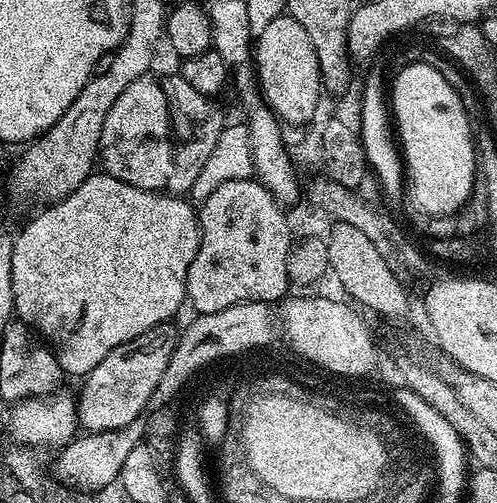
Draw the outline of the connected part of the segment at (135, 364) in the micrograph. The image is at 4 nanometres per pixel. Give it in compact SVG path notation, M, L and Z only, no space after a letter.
M172 323L156 324L151 330L115 346L95 370L84 377L81 396L76 397L77 423L86 433L110 432L126 428L131 422L141 420L141 411L150 407L159 382L171 362L171 354L177 345L178 329Z

